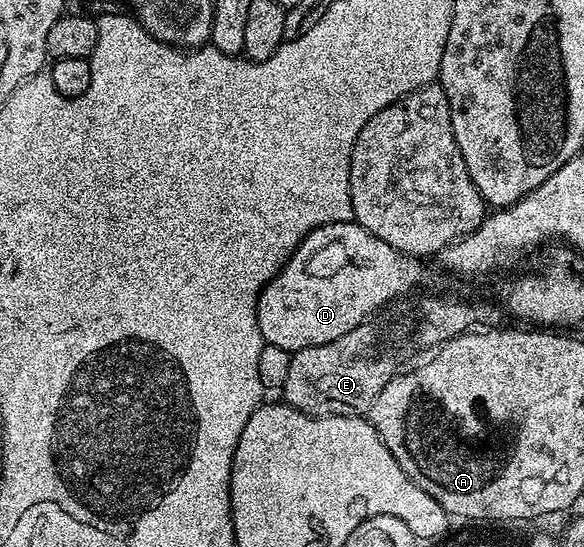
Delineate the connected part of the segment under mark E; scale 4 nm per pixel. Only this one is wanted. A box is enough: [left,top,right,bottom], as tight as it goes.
[281,294,500,416]

